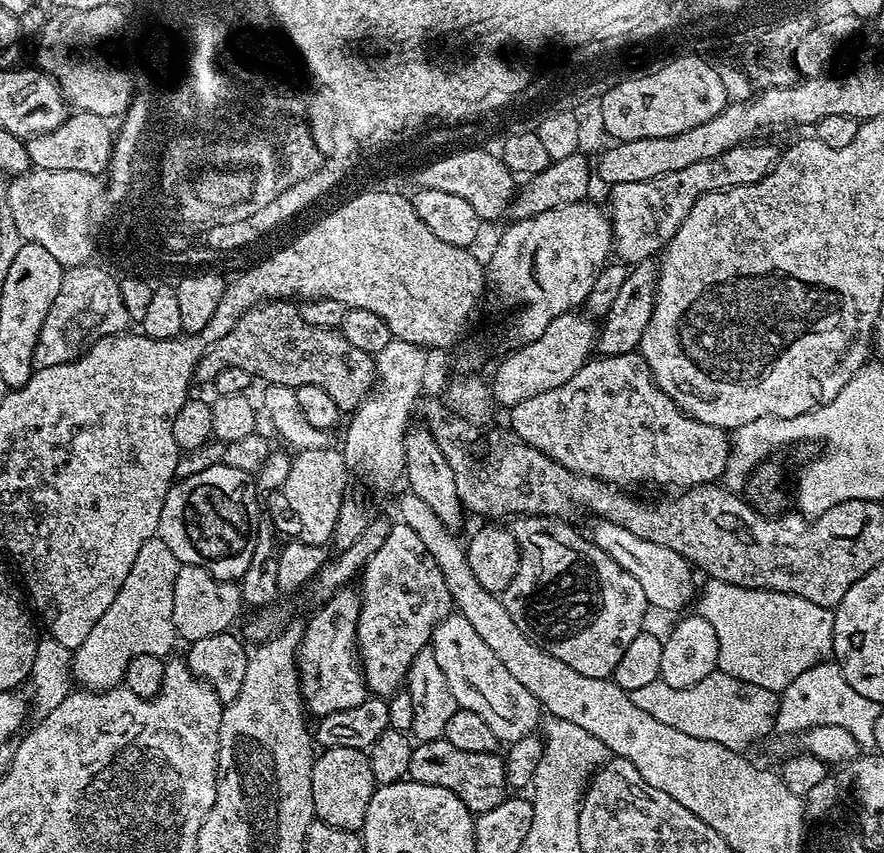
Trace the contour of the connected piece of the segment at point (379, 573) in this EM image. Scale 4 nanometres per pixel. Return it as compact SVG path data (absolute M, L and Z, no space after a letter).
M396 522L389 527L386 542L378 546L376 555L369 558L360 572L358 591L360 613L356 627L356 650L360 657L360 669L364 671L364 686L373 697L390 698L405 687L414 658L423 648L429 647L432 631L450 614L446 582L442 578L442 570L438 570L434 558L430 558L430 550L422 546L418 534Z

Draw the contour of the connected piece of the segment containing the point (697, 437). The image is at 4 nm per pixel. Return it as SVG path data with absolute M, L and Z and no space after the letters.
M639 351L627 352L621 356L600 356L589 359L570 378L570 382L562 382L562 386L554 386L554 390L546 390L546 394L538 394L534 398L526 398L526 402L518 402L518 406L510 409L512 416L511 431L515 432L521 440L527 444L537 446L549 446L552 459L561 461L565 467L573 469L583 476L594 476L605 484L613 486L628 486L624 484L677 484L677 489L695 488L697 484L711 484L719 481L725 475L728 466L728 454L730 451L730 436L723 428L715 428L706 422L698 422L692 416L685 416L684 411L676 405L670 397L656 384L656 379L650 374L646 362L641 358Z

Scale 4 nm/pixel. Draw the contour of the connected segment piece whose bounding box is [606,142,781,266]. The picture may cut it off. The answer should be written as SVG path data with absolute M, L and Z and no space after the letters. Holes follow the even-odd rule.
M752 142L747 146L731 148L718 158L706 158L706 162L694 162L683 170L650 178L646 182L622 182L611 185L606 204L612 221L612 252L617 261L629 266L663 253L674 238L678 226L690 214L690 206L707 192L721 192L734 186L753 184L770 174L780 158L781 149L768 142ZM656 252L656 253L655 253Z

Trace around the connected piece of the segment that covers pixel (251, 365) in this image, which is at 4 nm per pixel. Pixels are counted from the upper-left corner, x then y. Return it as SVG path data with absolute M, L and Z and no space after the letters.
M270 300L263 304L256 304L238 318L234 330L230 334L218 338L204 351L202 358L194 369L194 377L200 384L211 385L222 374L222 370L237 368L246 370L257 381L264 380L269 385L290 387L298 386L322 386L330 398L334 398L334 406L340 408L341 413L351 414L368 399L368 392L377 380L376 362L373 353L366 350L358 350L358 346L346 342L346 338L337 329L323 328L322 326L310 326L306 318L302 318L299 307L287 300Z

